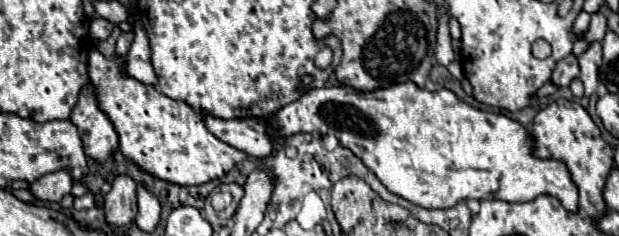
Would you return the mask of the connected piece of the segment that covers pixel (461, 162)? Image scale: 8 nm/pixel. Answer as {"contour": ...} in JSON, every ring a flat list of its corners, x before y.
{"contour":[[413,81,395,83,375,91,357,91,355,87,345,85,309,89,297,101,275,111,271,127,277,137,291,137,295,133,335,135,339,143,351,149,391,193,425,209,447,209,467,197,513,203,531,201,537,195,547,193,559,197,565,209,577,211,577,189,561,161,533,157,531,139,523,125,501,113,475,109,449,89,429,93]]}

